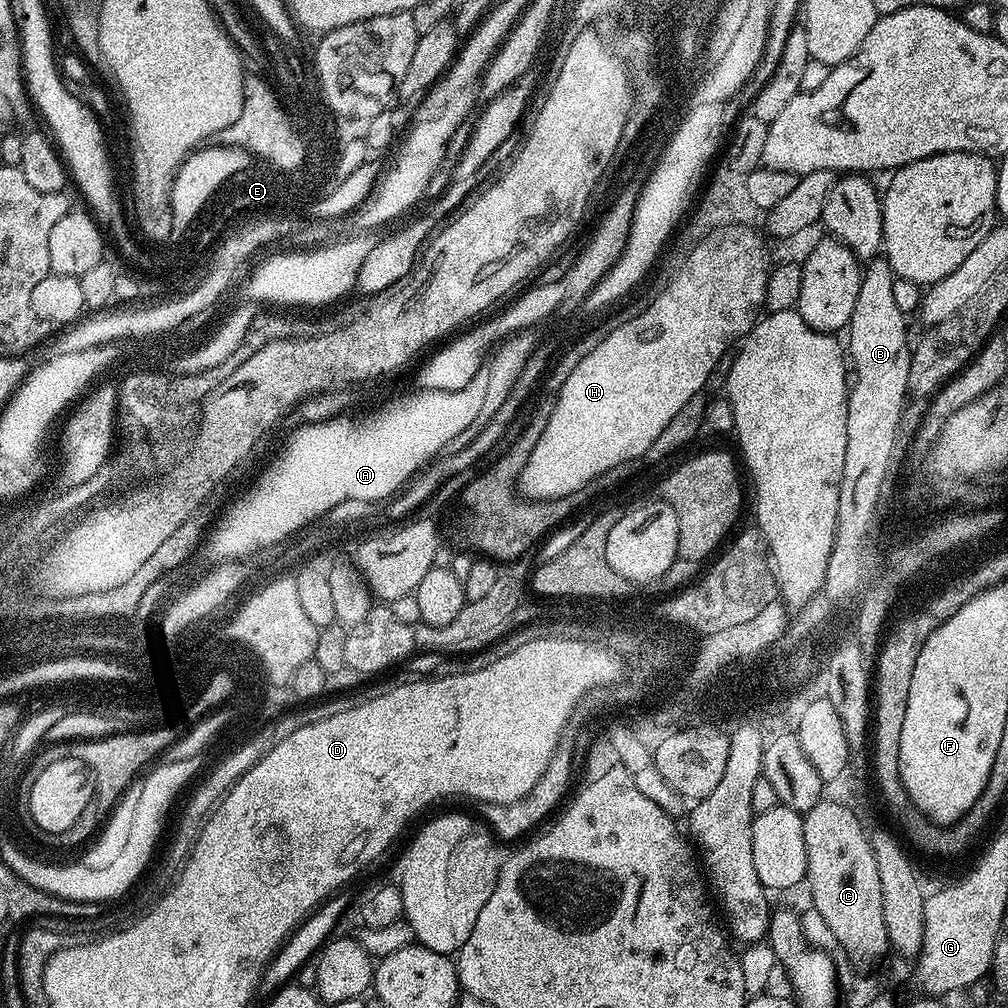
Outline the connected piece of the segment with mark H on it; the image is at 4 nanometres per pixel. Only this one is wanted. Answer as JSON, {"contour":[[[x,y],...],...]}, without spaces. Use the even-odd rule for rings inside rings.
{"contour":[[[715,232],[713,241],[705,242],[696,251],[684,277],[652,310],[644,312],[640,320],[607,331],[579,357],[581,360],[573,366],[572,373],[570,368],[563,377],[560,385],[564,385],[555,393],[557,406],[520,474],[520,496],[529,501],[560,499],[582,491],[611,467],[639,461],[646,455],[654,440],[665,435],[682,406],[707,389],[712,371],[724,355],[729,355],[728,347],[743,341],[756,324],[764,308],[770,271],[765,242],[763,235],[753,238],[752,232]]]}

